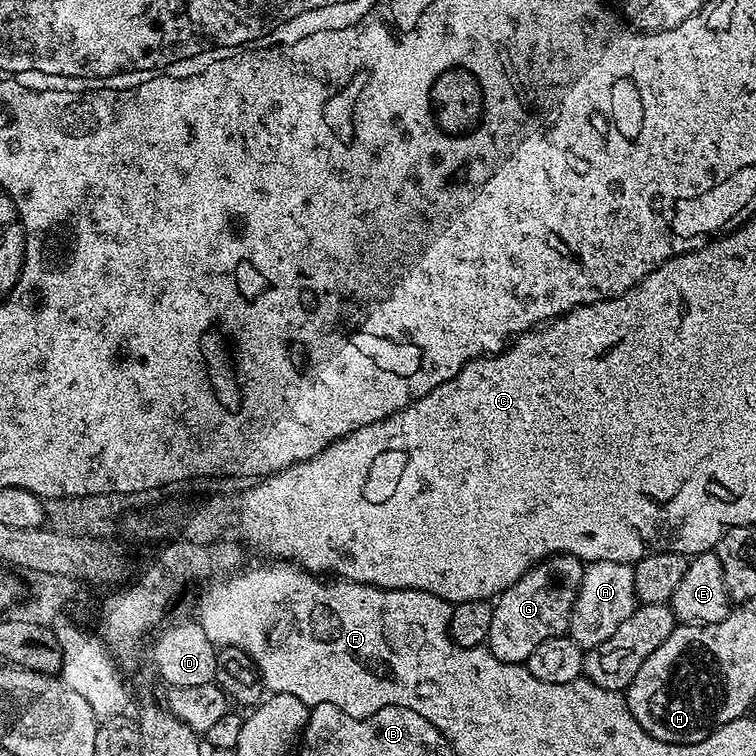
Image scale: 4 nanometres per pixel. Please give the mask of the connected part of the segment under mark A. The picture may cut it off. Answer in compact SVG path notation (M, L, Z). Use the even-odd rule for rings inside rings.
M591 561L584 569L584 577L572 607L572 618L568 621L567 635L583 650L606 642L638 606L634 590L634 567L622 562Z

